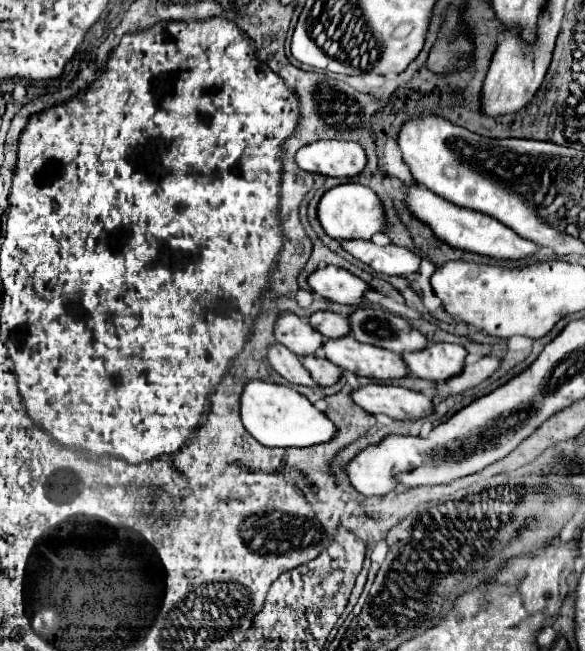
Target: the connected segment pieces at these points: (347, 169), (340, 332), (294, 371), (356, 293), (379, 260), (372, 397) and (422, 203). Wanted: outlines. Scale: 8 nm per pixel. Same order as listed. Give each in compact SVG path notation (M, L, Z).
M317 141L297 153L297 165L325 177L355 177L365 169L367 155L353 141Z
M317 311L309 317L309 325L317 329L325 339L339 339L345 335L351 335L349 319L333 313L333 311Z
M279 343L269 347L269 363L289 383L305 385L305 387L319 387L317 381L303 367L301 359L297 359L297 355L293 355L287 347L281 347Z
M333 265L317 269L309 277L309 285L317 295L325 297L327 301L337 301L345 305L359 305L365 293L371 291L371 285L367 281L347 269Z
M349 241L343 243L343 249L347 249L353 257L367 263L373 271L385 273L385 275L397 275L407 277L411 273L417 273L421 267L421 255L413 253L405 247L397 245L375 245L373 241Z
M395 385L359 387L353 391L353 401L371 415L387 415L397 421L419 421L435 413L429 397Z
M409 185L405 193L405 205L411 209L411 213L419 221L429 225L441 241L449 243L455 249L463 249L463 251L471 251L471 253L479 253L479 255L487 255L495 259L511 259L511 261L531 257L537 251L537 245L533 241L519 237L513 229L499 223L495 217L479 213L479 211L471 211L465 207L457 207L449 203L447 199L435 195L433 191L429 191L427 187Z

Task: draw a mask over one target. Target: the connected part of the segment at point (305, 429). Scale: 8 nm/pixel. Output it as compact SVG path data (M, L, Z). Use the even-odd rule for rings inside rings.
M249 381L241 395L241 419L245 429L267 447L311 447L327 443L337 435L335 423L309 403L307 397L287 385Z

